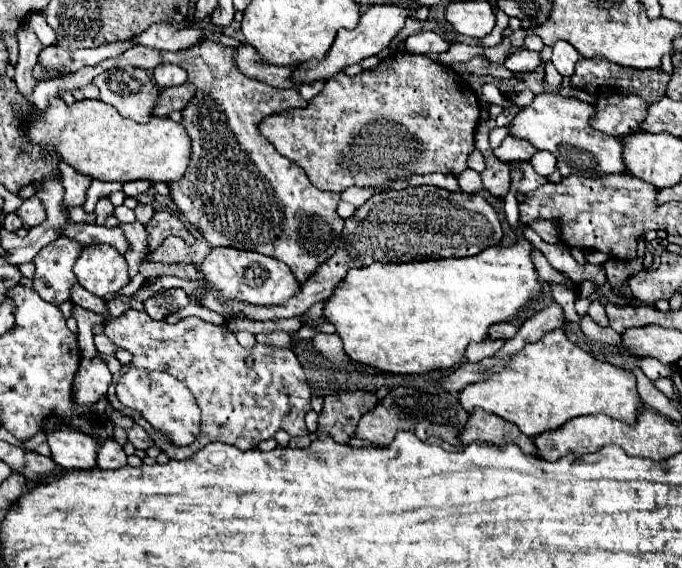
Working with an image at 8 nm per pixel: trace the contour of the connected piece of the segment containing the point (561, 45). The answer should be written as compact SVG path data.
M556 42L554 52L552 52L552 64L562 76L572 76L574 74L574 64L580 60L580 54L572 44L568 42Z

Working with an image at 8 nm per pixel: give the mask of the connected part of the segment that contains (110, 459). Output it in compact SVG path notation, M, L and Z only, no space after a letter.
M106 440L98 446L96 452L96 464L104 470L116 470L126 466L126 454L122 450L122 446L116 440Z

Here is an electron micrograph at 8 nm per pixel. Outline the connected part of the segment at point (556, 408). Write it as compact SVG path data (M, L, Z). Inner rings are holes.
M562 328L544 334L538 342L526 344L526 348L510 358L504 370L490 370L486 374L486 380L468 384L460 390L458 396L462 408L466 412L472 412L474 408L494 412L520 426L530 438L542 432L552 432L568 420L584 414L606 414L628 424L634 424L638 416L636 408L640 406L640 396L634 374L586 354L566 338Z

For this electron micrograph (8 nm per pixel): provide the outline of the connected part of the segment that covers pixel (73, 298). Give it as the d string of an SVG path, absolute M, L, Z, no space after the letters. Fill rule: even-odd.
M80 284L72 286L72 290L70 290L70 302L76 304L76 306L82 306L86 310L92 310L96 314L108 314L106 312L106 304L98 296L92 296L92 292L80 288Z

